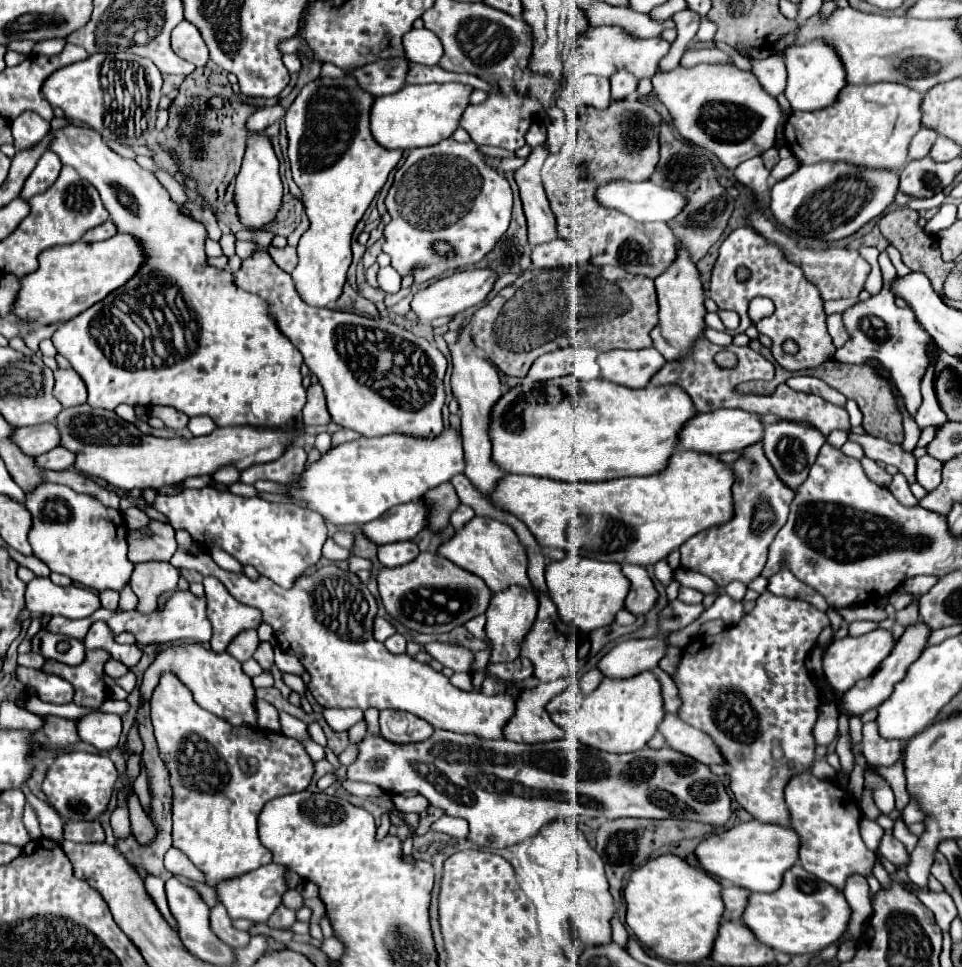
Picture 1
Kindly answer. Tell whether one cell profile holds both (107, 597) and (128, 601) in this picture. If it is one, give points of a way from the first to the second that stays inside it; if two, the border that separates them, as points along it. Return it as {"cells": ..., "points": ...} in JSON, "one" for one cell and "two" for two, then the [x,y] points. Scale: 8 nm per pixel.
{"cells":"two","points":[[118,610],[120,592]]}

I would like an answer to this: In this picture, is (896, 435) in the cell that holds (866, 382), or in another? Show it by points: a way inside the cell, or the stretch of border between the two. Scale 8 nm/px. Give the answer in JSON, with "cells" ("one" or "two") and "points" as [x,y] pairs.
{"cells":"one","points":[[881,426]]}

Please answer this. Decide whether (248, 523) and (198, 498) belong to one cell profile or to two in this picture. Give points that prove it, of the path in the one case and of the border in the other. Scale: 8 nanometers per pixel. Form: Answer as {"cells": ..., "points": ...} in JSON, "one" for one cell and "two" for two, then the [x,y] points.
{"cells":"one","points":[[231,517],[221,504],[213,510]]}

